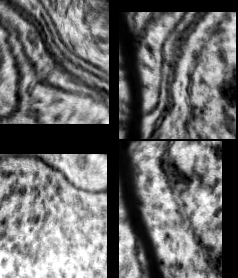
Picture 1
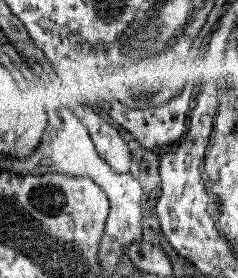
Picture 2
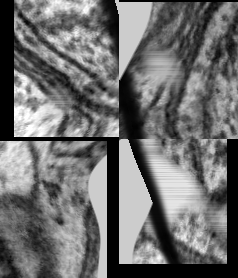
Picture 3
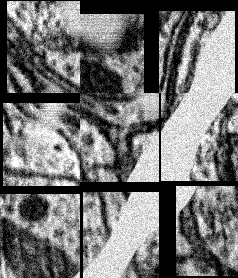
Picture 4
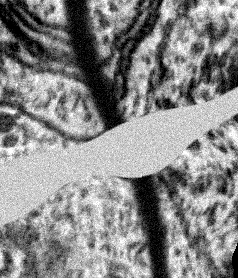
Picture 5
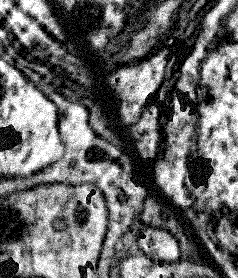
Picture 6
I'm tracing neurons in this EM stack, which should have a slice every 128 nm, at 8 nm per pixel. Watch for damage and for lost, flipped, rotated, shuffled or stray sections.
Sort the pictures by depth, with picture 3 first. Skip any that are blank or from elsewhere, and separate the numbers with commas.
3, 6, 2, 4, 1, 5

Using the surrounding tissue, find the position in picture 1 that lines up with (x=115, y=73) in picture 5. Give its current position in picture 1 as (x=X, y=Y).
(x=157, y=115)

